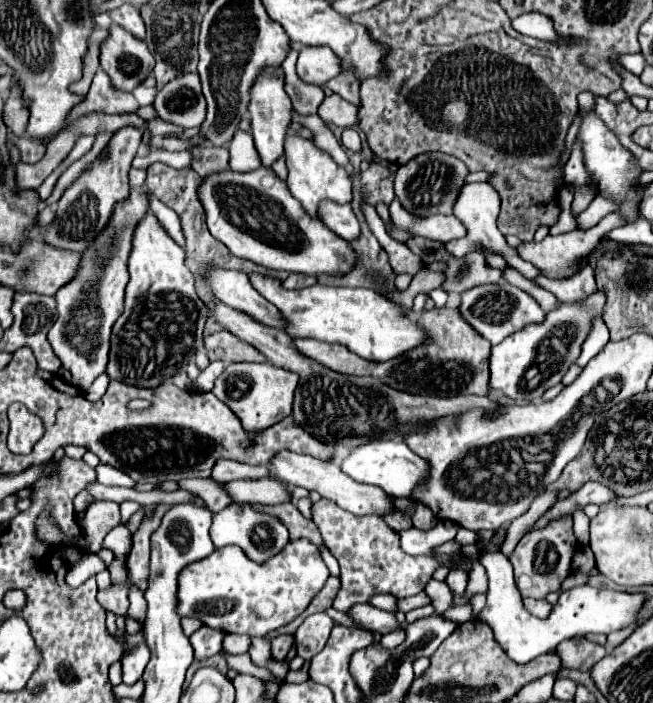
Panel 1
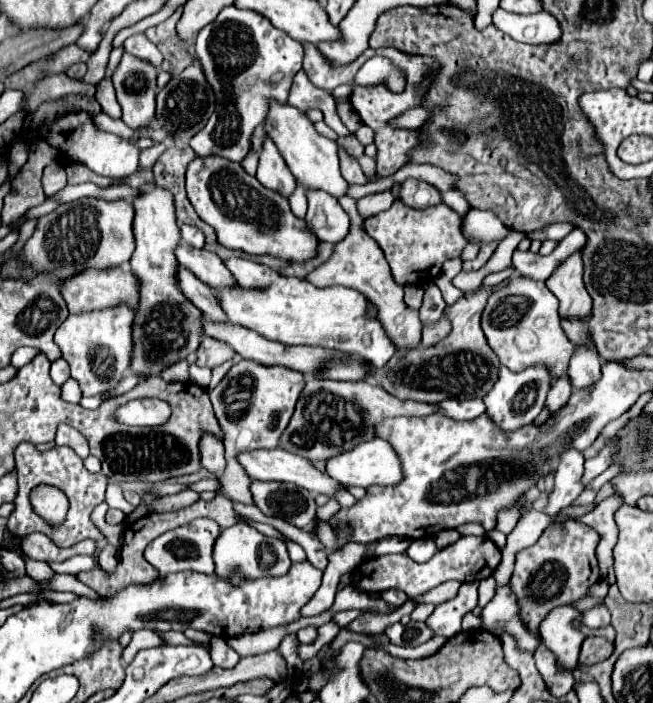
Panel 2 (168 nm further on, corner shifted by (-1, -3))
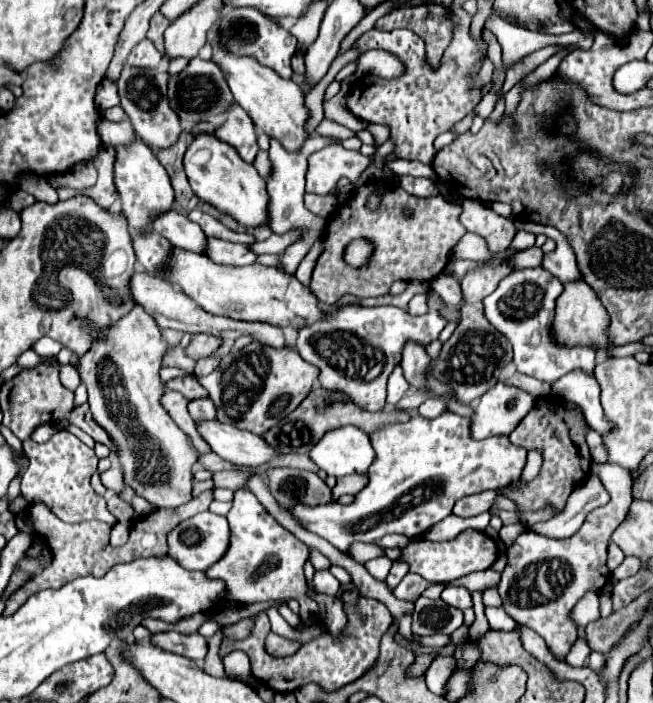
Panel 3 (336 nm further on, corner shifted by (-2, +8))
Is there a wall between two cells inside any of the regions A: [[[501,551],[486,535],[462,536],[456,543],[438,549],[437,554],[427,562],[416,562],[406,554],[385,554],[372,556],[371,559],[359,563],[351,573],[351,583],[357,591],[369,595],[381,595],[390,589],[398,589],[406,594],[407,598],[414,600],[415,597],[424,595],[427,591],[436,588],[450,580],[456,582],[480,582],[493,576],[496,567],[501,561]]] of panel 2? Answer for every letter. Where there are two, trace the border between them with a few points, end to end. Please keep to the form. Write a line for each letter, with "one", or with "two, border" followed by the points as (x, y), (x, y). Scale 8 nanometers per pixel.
A: one

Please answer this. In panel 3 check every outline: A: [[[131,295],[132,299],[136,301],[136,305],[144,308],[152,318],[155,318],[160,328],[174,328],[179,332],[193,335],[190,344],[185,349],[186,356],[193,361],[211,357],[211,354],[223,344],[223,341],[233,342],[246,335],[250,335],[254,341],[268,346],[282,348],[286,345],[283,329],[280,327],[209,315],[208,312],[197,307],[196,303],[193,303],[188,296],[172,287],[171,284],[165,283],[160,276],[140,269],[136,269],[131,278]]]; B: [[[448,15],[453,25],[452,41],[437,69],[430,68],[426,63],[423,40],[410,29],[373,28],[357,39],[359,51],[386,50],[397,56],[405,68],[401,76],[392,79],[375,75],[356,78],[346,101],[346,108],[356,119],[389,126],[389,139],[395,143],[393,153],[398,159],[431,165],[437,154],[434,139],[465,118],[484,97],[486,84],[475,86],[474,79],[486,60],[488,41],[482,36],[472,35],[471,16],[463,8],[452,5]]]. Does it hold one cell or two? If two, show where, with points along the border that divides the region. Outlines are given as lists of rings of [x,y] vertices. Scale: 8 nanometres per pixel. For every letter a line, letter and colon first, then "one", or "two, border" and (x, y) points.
A: two, border (193, 335), (198, 332), (204, 332), (216, 335), (222, 341)
B: one

